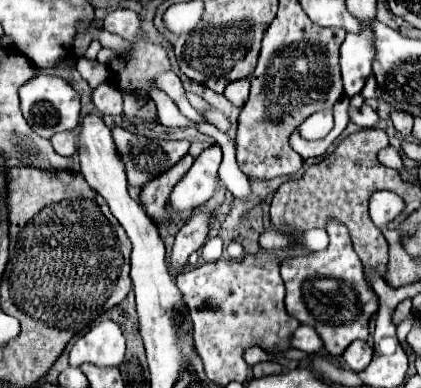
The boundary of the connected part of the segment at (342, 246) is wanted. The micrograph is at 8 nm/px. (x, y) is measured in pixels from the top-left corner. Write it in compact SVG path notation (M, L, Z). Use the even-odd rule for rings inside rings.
M331 220L325 230L331 238L327 250L283 260L281 274L287 288L285 306L293 318L319 332L329 354L341 356L353 340L367 340L369 318L377 312L379 304L377 296L367 288L363 268L351 246L347 228L341 222Z

